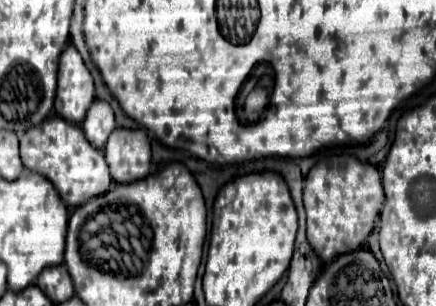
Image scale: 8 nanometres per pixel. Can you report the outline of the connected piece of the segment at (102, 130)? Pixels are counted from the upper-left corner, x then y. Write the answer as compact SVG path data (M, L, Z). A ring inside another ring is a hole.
M94 101L84 123L82 123L82 131L88 139L88 143L94 149L104 149L106 139L110 137L110 133L116 129L116 121L114 121L114 113L112 107L106 101Z

